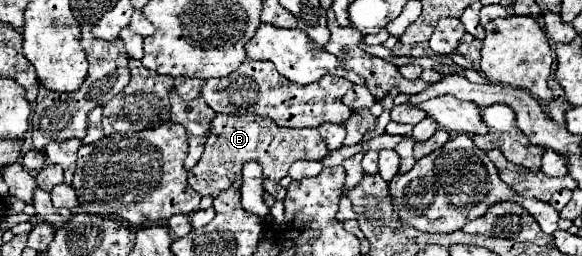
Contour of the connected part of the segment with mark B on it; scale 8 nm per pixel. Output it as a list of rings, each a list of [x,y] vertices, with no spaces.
[[[249,112],[247,114],[215,114],[213,126],[209,128],[209,134],[207,134],[205,152],[203,152],[201,160],[189,170],[189,186],[195,192],[199,192],[201,196],[215,198],[221,190],[227,190],[233,182],[241,180],[243,164],[247,164],[249,160],[261,164],[263,180],[281,180],[283,176],[287,176],[293,162],[297,162],[297,160],[323,160],[327,156],[327,152],[329,152],[327,144],[323,142],[323,138],[319,136],[319,132],[315,128],[281,128],[273,120],[261,118],[259,114],[249,114]]]

